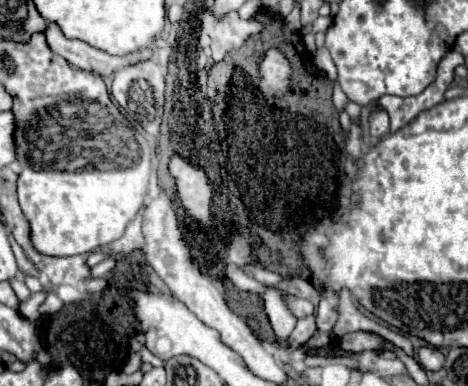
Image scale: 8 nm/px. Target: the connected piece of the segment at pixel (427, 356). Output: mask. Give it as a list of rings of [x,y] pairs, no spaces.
[[[422,346],[416,354],[418,354],[418,362],[424,370],[440,370],[444,364],[444,356],[434,346]]]

